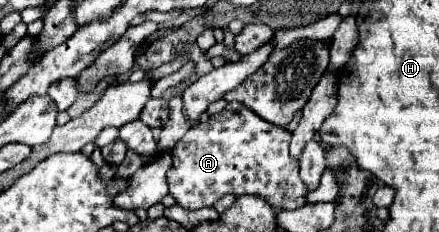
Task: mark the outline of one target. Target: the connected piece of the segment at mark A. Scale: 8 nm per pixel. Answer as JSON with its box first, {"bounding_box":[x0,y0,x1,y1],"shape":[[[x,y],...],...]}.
{"bounding_box":[167,103,307,209],"shape":[[[227,103],[221,113],[209,117],[209,123],[193,125],[173,147],[173,165],[167,171],[169,195],[185,209],[211,207],[227,193],[259,195],[273,209],[303,207],[307,187],[299,177],[299,165],[289,155],[289,139],[285,129],[267,123],[249,107]]]}

